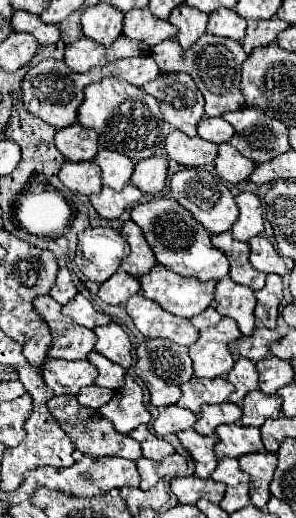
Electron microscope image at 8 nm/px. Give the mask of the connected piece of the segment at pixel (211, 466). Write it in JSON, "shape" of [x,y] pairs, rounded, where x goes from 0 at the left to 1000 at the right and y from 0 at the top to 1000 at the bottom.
{"shape":[[[618,830],[598,842],[605,842],[605,853],[618,857],[618,865],[659,888],[659,915],[672,923],[706,923],[733,900],[733,880],[720,873],[733,846],[726,842],[679,842],[659,830]]]}

